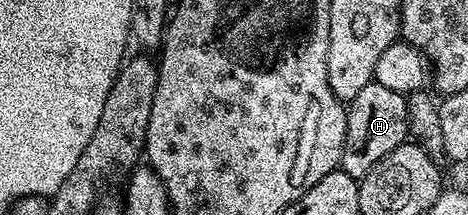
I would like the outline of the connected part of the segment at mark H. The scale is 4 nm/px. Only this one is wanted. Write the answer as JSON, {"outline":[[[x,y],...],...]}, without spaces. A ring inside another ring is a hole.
{"outline":[[[376,82],[364,85],[364,89],[360,89],[360,93],[356,93],[356,97],[348,103],[341,170],[348,172],[354,179],[361,180],[377,162],[406,143],[409,135],[406,95]]]}

